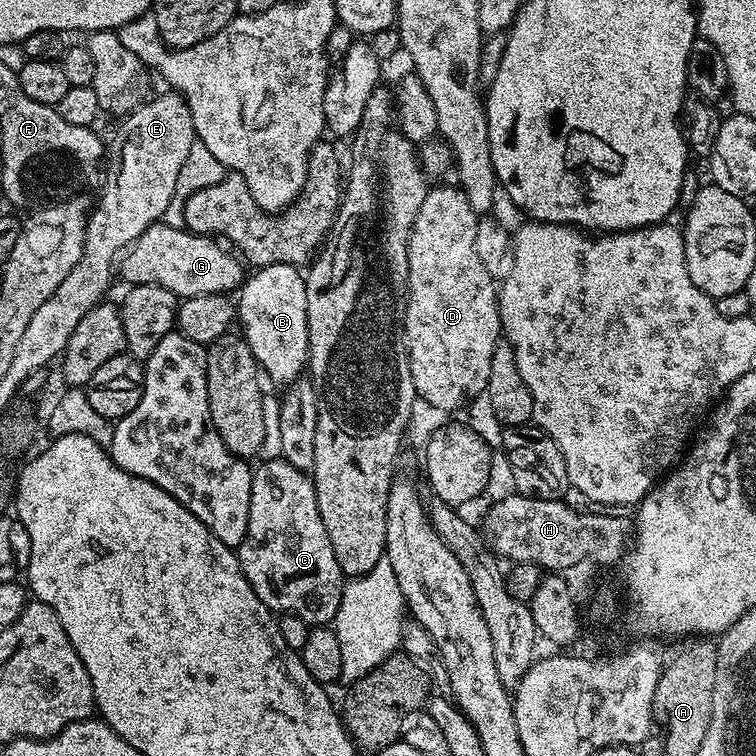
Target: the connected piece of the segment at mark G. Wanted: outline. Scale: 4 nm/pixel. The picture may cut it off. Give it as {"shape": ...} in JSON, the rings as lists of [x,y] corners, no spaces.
{"shape":[[[157,222],[141,234],[131,251],[119,261],[118,272],[124,275],[125,285],[157,284],[178,298],[185,298],[235,293],[246,279],[243,267],[241,257],[225,247],[217,237],[200,236],[185,227],[175,228]]]}

